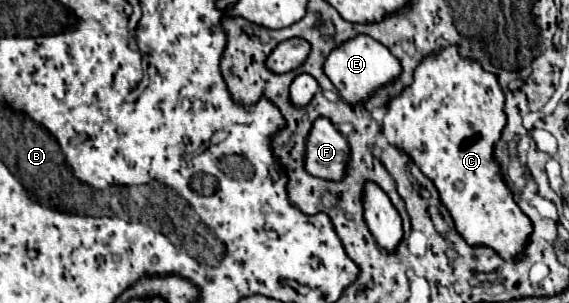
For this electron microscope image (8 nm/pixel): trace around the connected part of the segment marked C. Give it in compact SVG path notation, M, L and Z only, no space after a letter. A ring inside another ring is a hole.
M446 47L428 55L428 59L416 67L412 83L404 87L398 97L388 101L388 111L382 121L382 137L392 147L404 151L404 155L408 155L412 163L432 179L440 193L440 201L452 215L456 231L468 245L492 247L502 259L520 259L532 235L532 221L514 201L514 193L506 185L500 163L494 157L494 145L500 141L502 129L506 127L504 103L506 97L496 75L484 71L480 63L464 59L460 47Z

